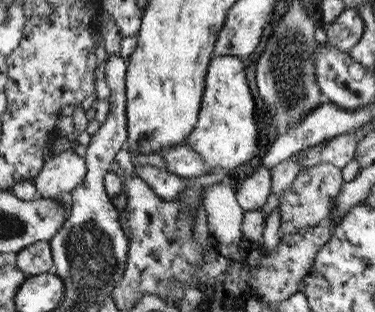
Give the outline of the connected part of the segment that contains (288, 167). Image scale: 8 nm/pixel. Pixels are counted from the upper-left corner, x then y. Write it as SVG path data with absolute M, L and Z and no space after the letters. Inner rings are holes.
M302 150L295 154L294 156L290 156L274 166L271 170L271 180L272 180L272 189L270 192L270 196L267 199L267 202L262 206L262 212L266 215L266 218L263 220L267 220L267 217L270 215L271 211L279 206L280 198L284 195L284 192L292 186L294 180L298 177L299 172L303 170L302 168L302 158L304 157L304 152Z

